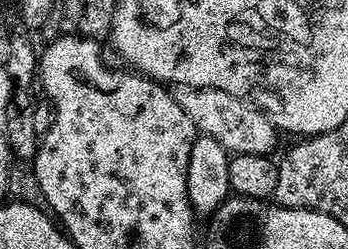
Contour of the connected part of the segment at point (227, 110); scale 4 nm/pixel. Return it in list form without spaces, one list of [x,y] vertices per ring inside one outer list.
[[[172,85],[170,91],[173,99],[177,99],[177,107],[181,107],[181,111],[193,119],[196,130],[202,136],[217,139],[217,143],[221,143],[221,147],[225,147],[228,153],[257,155],[272,152],[277,136],[275,124],[251,102],[229,95],[229,91],[190,89],[187,85]]]

